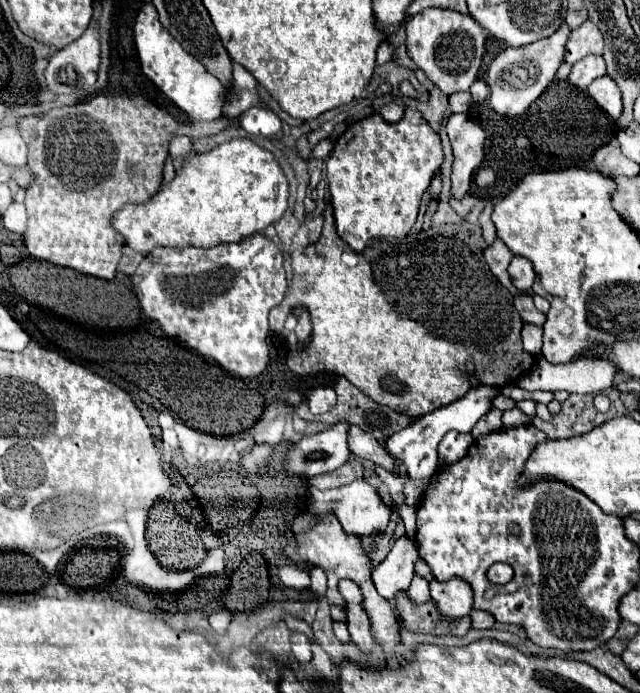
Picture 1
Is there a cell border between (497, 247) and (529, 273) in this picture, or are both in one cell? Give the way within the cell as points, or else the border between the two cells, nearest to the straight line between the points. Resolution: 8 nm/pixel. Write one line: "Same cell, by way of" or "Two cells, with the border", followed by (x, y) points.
Two cells, with the border (514, 256), (514, 258), (511, 260), (511, 263), (509, 264), (508, 273), (510, 274), (512, 283), (519, 290), (525, 292)

